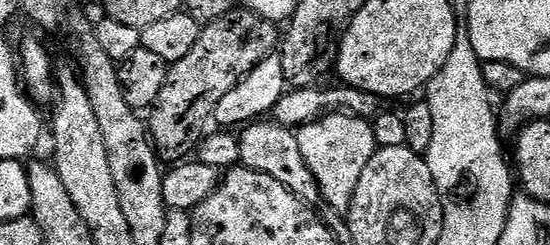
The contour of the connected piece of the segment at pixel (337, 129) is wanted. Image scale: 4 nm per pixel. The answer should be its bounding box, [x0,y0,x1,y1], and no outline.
[296,113,379,214]

